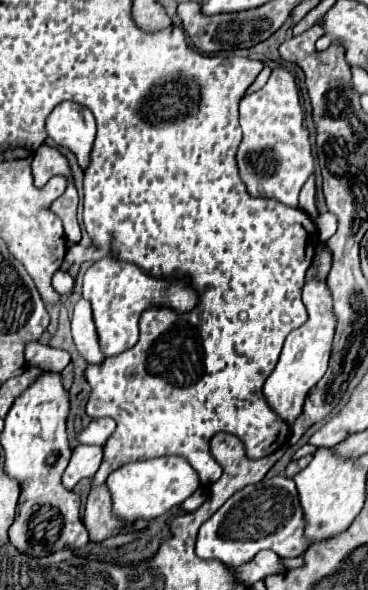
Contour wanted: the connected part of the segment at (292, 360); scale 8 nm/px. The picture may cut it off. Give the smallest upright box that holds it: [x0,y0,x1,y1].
[264,265,336,424]

